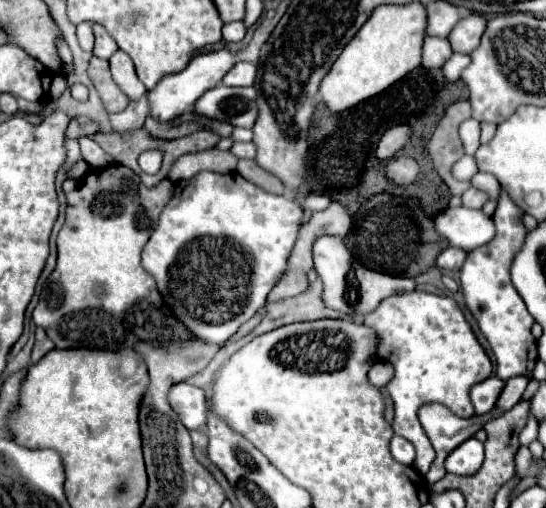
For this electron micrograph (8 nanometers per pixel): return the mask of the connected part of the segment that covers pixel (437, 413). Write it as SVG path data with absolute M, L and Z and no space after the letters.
M429 402L419 408L419 422L437 452L437 458L427 472L429 484L439 482L445 476L445 458L451 454L451 450L467 438L475 436L475 432L481 430L489 418L491 414L459 418L457 414L449 412L447 406L441 406L437 402Z

